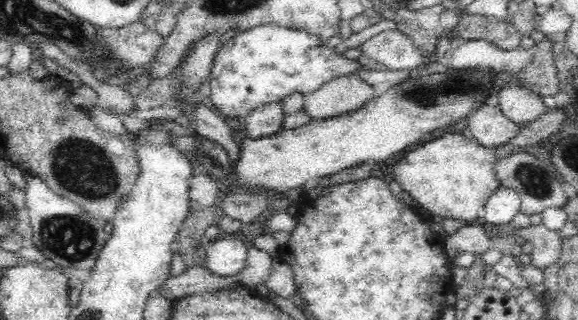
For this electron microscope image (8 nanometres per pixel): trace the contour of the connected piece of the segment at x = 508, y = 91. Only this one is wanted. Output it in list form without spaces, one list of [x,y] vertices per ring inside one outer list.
[[[506,85],[496,94],[498,108],[516,125],[520,126],[536,121],[544,112],[544,102],[529,87]]]

